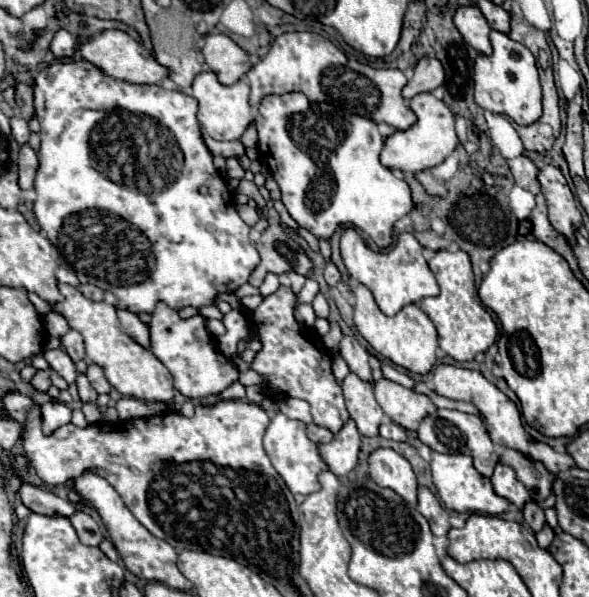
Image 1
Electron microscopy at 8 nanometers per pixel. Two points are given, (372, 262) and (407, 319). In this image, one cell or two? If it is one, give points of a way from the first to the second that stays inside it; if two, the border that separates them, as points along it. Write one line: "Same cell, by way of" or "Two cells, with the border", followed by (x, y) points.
Two cells, with the border (357, 283), (363, 284), (370, 290), (376, 304), (378, 304), (380, 310), (386, 316), (395, 316), (408, 304), (418, 305)

